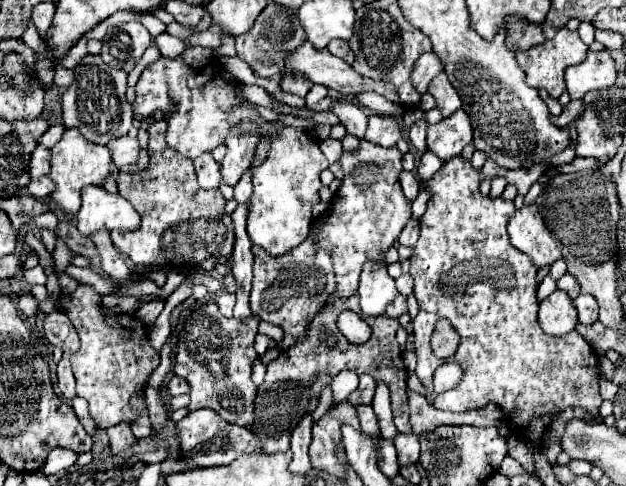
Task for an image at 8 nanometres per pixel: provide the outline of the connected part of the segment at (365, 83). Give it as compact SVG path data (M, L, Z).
M304 42L298 50L294 50L294 52L288 56L286 62L288 62L288 64L286 64L284 74L286 74L286 72L302 72L302 74L304 74L308 80L312 80L314 84L324 84L324 86L328 86L328 88L332 88L332 90L336 90L336 92L340 92L340 94L358 94L358 92L364 92L364 90L374 90L374 92L382 94L386 100L390 100L390 102L396 104L396 88L394 88L392 84L388 84L388 82L376 82L376 80L372 80L372 78L360 76L350 64L346 64L342 58L332 56L326 48L324 48L324 50L316 50L310 42Z

